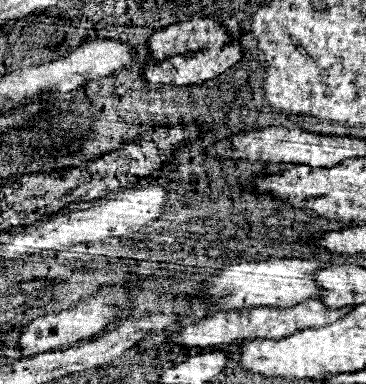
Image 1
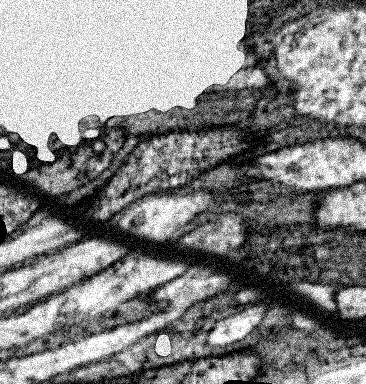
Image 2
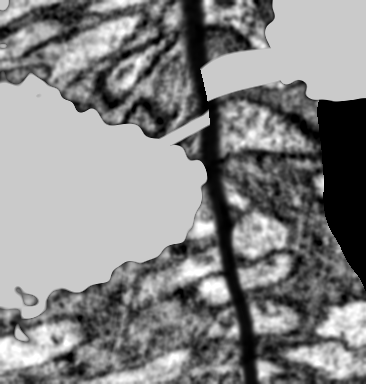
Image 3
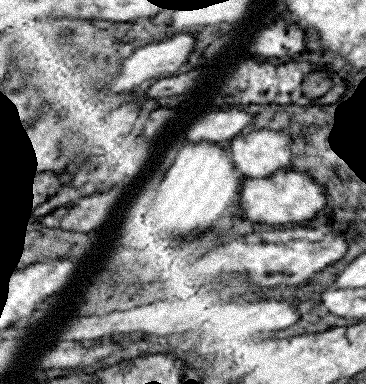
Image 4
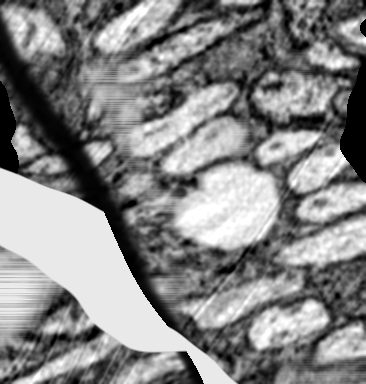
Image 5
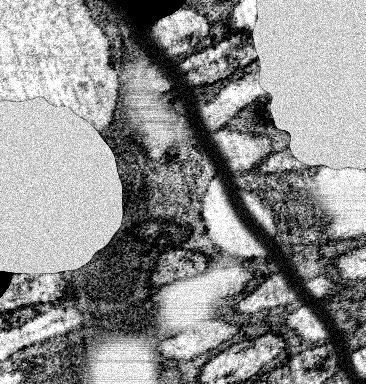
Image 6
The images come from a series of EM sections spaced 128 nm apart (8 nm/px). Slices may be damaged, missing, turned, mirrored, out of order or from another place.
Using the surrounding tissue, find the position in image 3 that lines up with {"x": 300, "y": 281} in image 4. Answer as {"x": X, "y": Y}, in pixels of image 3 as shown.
{"x": 317, "y": 335}

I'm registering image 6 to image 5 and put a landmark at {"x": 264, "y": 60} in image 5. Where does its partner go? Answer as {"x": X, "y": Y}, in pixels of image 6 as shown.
{"x": 242, "y": 94}

